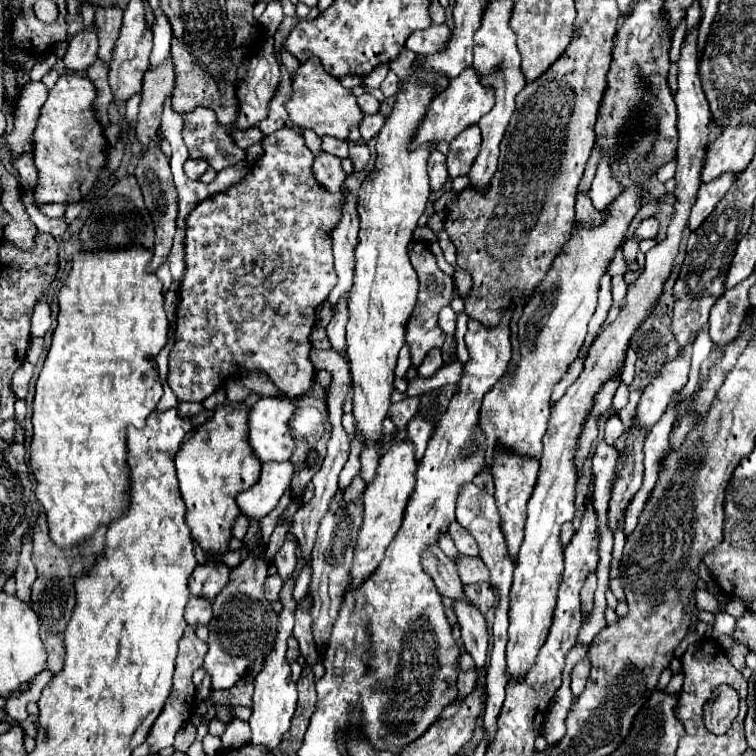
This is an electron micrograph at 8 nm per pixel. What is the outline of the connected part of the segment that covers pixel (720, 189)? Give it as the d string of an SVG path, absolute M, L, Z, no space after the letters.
M721 175L721 179L713 179L713 183L703 183L699 187L697 201L695 201L695 205L691 209L691 217L689 217L691 231L695 231L707 219L707 215L715 209L715 205L725 197L725 193L733 185L735 177L737 175Z

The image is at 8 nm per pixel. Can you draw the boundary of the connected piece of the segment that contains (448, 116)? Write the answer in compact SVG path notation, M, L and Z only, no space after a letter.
M465 69L457 79L453 79L453 83L449 83L447 89L443 89L433 103L429 105L429 111L425 115L425 119L421 121L413 147L419 147L425 141L431 143L439 143L439 141L451 141L455 139L457 133L461 133L465 127L479 123L479 119L491 111L493 107L493 87L485 87L481 83L481 77L477 75L475 69Z

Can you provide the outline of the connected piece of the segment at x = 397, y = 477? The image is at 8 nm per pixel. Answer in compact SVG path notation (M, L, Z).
M409 439L395 441L383 453L375 481L363 493L365 511L363 511L363 523L359 527L359 537L357 537L357 545L355 545L355 561L351 567L351 577L353 577L351 587L365 581L365 577L369 577L369 573L373 573L377 569L387 545L391 543L397 529L401 527L405 505L409 501L409 495L413 493L415 483L417 483L417 463L419 461L415 457L415 447Z

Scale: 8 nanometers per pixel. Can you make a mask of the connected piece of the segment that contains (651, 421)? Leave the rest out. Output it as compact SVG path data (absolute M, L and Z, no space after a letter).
M687 347L673 363L665 365L661 373L645 387L641 401L637 405L637 419L639 425L647 431L661 419L671 393L679 391L687 383L689 375L689 359L691 359L691 347Z

